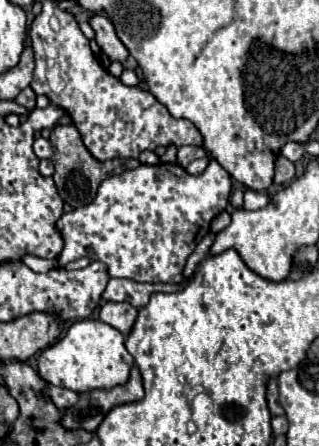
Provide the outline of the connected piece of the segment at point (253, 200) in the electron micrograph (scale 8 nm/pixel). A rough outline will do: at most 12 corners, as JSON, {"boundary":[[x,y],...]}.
{"boundary":[[244,193],[244,209],[262,209],[270,203],[268,193]]}

